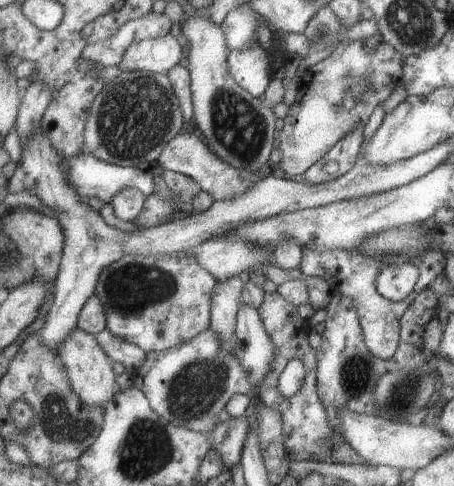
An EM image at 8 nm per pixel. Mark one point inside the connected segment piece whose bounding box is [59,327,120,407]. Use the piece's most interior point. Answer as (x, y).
(92, 376)

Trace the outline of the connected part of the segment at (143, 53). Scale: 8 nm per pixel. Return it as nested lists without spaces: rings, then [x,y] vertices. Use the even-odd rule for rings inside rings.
[[[172,33],[157,39],[132,41],[124,51],[118,66],[123,71],[167,73],[184,55],[186,48],[178,43],[176,34]]]

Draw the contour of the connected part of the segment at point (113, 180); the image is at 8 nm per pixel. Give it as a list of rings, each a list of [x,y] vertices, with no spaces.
[[[85,149],[79,155],[64,160],[64,167],[67,169],[67,174],[71,176],[69,180],[79,190],[83,198],[88,199],[98,196],[105,203],[111,203],[114,195],[129,188],[137,188],[145,193],[146,196],[154,193],[153,166],[123,167],[122,165],[110,164],[105,160],[98,159],[97,156],[94,156],[94,153],[90,153]]]

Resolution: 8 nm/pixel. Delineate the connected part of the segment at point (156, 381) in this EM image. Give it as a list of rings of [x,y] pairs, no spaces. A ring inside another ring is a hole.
[[[211,327],[178,347],[162,352],[150,351],[143,366],[134,370],[133,376],[156,414],[177,427],[199,433],[211,431],[220,423],[218,414],[235,394],[244,393],[250,398],[258,394],[248,382],[240,361],[222,348]]]

